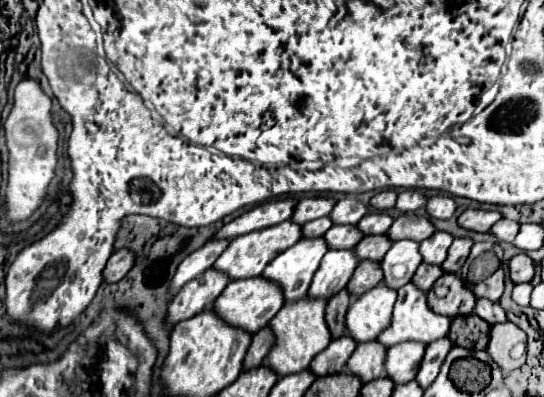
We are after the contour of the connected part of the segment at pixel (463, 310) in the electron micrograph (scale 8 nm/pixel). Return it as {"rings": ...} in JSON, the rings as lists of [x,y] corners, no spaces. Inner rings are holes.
{"rings":[[[451,273],[441,275],[435,281],[435,287],[427,293],[427,303],[429,303],[429,307],[435,313],[445,315],[449,319],[459,317],[459,315],[471,315],[473,313],[473,307],[475,307],[475,301],[477,299],[465,287],[465,283],[457,275],[451,275]],[[441,285],[447,287],[447,295],[445,297],[437,297],[435,295],[435,287],[441,287]]]}

